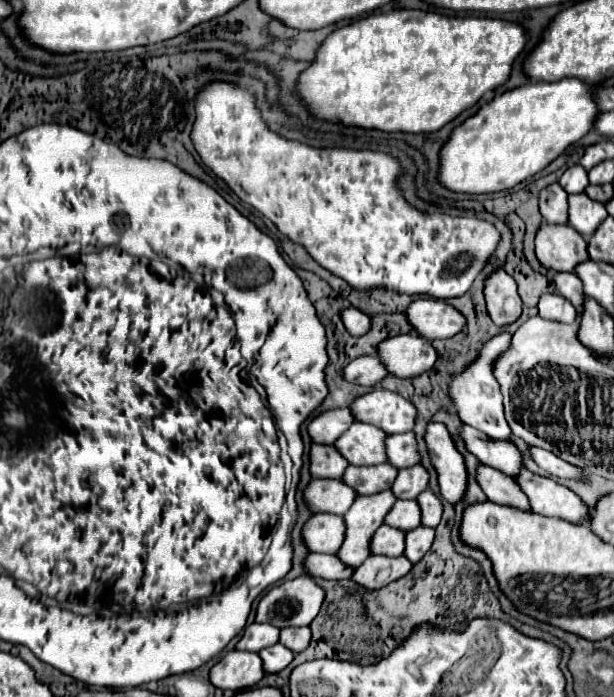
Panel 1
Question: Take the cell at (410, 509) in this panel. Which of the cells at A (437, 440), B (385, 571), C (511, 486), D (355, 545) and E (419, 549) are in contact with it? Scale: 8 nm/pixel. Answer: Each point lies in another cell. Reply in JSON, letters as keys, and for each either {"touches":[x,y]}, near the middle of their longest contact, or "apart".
{"A":"apart","B":"apart","C":"apart","D":{"touches":[389,510]},"E":{"touches":[414,528]}}

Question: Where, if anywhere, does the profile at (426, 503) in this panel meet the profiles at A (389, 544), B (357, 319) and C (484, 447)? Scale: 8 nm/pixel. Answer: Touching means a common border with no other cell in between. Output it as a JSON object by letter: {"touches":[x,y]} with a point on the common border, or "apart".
{"A":"apart","B":"apart","C":"apart"}

